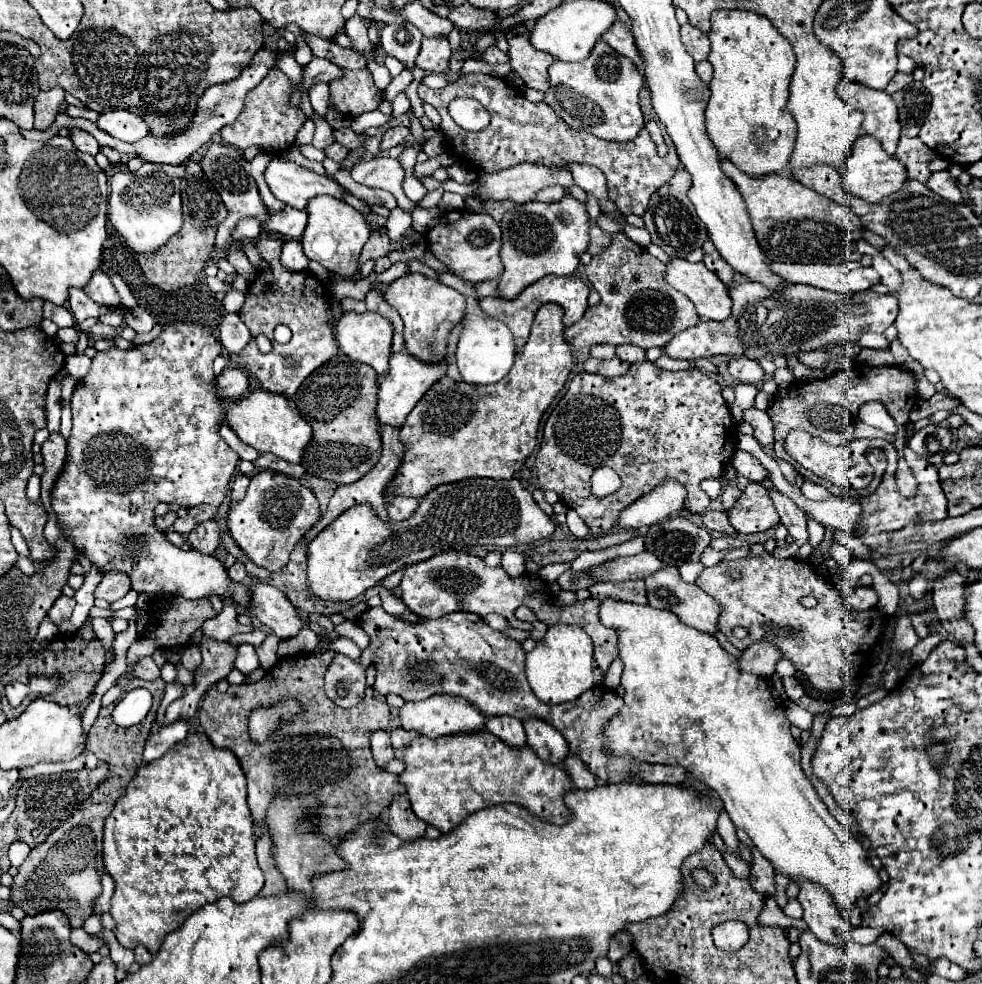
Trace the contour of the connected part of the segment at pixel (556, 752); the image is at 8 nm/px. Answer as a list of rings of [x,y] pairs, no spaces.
[[[525,719],[523,727],[527,735],[527,745],[541,759],[547,759],[547,763],[557,763],[557,765],[563,763],[565,755],[569,753],[569,747],[563,735],[553,725],[539,719]]]

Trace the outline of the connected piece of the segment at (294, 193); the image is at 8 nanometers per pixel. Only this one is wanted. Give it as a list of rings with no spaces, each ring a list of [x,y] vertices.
[[[273,159],[265,169],[265,181],[275,199],[295,209],[305,209],[311,197],[325,193],[341,199],[343,193],[343,187],[335,179],[327,175],[317,175],[301,165],[279,159]]]

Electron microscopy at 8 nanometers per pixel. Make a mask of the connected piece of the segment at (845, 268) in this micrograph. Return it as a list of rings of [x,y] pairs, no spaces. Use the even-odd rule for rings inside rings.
[[[847,261],[839,265],[825,263],[769,263],[773,273],[779,273],[787,283],[807,283],[813,287],[855,293],[865,291],[879,281],[879,273],[873,267],[863,267],[857,261]]]

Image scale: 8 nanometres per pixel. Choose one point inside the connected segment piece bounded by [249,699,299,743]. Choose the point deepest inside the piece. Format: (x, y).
(262, 722)

